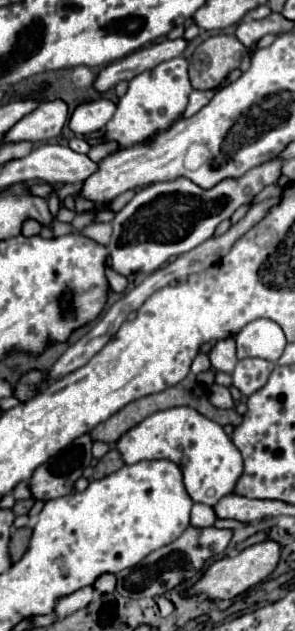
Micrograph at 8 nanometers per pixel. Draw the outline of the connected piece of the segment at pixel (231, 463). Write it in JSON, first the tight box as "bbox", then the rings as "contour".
{"bbox":[117,407,243,505],"contour":[[[173,407],[157,411],[129,429],[119,441],[117,451],[127,465],[145,459],[173,461],[183,475],[183,485],[195,503],[215,505],[221,497],[233,493],[233,487],[243,473],[243,459],[239,449],[231,443],[223,427],[191,407]]]}

